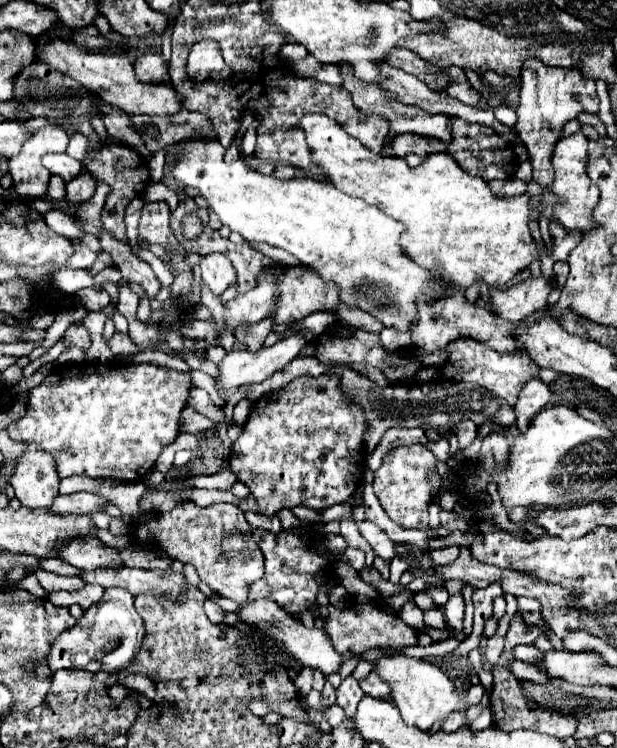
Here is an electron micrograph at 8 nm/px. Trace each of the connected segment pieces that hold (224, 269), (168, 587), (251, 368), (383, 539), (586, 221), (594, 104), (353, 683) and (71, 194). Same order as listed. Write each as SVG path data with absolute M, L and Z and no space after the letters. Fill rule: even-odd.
M205 254L201 258L201 276L213 294L223 294L223 290L235 284L235 270L223 254Z
M97 568L97 570L79 570L79 578L89 584L99 584L103 588L123 586L133 596L143 592L179 596L185 584L183 574L171 570L141 570L141 568Z
M297 332L293 336L281 338L277 344L259 350L259 354L249 350L233 350L221 362L221 380L217 382L219 390L239 388L243 384L263 382L275 372L283 370L299 352L305 348L305 332Z
M357 522L357 528L363 534L363 538L371 544L371 548L377 552L377 556L385 558L387 562L391 562L395 558L395 544L387 538L387 534L377 524Z
M575 132L567 138L561 138L555 144L555 152L553 152L553 168L555 168L555 178L549 186L549 192L557 198L563 198L561 202L547 206L543 210L543 216L549 220L557 220L561 226L565 226L567 230L581 230L587 232L595 226L595 220L591 216L597 200L599 200L599 190L595 184L589 182L587 172L587 137L581 132ZM593 186L593 188L591 188Z
M575 96L575 100L583 106L585 112L589 112L589 114L599 112L599 98L597 96Z
M347 676L341 686L337 688L337 704L341 708L347 708L347 712L355 712L355 704L363 698L363 690L359 688L357 680L353 676Z
M79 174L75 180L71 180L67 184L65 202L77 204L79 200L87 200L87 196L91 196L91 192L95 192L95 180L91 180L91 176L87 176L87 174Z

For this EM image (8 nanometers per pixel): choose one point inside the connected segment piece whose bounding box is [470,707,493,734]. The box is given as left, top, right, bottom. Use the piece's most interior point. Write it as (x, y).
(484, 720)

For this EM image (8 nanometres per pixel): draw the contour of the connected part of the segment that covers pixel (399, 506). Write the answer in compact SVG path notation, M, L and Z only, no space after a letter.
M401 444L383 458L383 464L375 472L375 478L373 478L373 490L375 490L375 496L379 498L383 510L401 528L426 530L429 538L438 538L435 531L427 528L427 508L433 502L433 488L431 488L431 480L429 480L431 472L437 472L437 460L429 450L425 450L425 446Z

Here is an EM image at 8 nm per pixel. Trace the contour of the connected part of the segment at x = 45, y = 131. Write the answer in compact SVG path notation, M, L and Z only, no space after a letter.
M43 126L25 140L21 154L9 158L9 172L13 176L13 188L27 198L41 198L47 192L51 172L41 166L41 158L47 152L65 152L69 136L61 126Z

